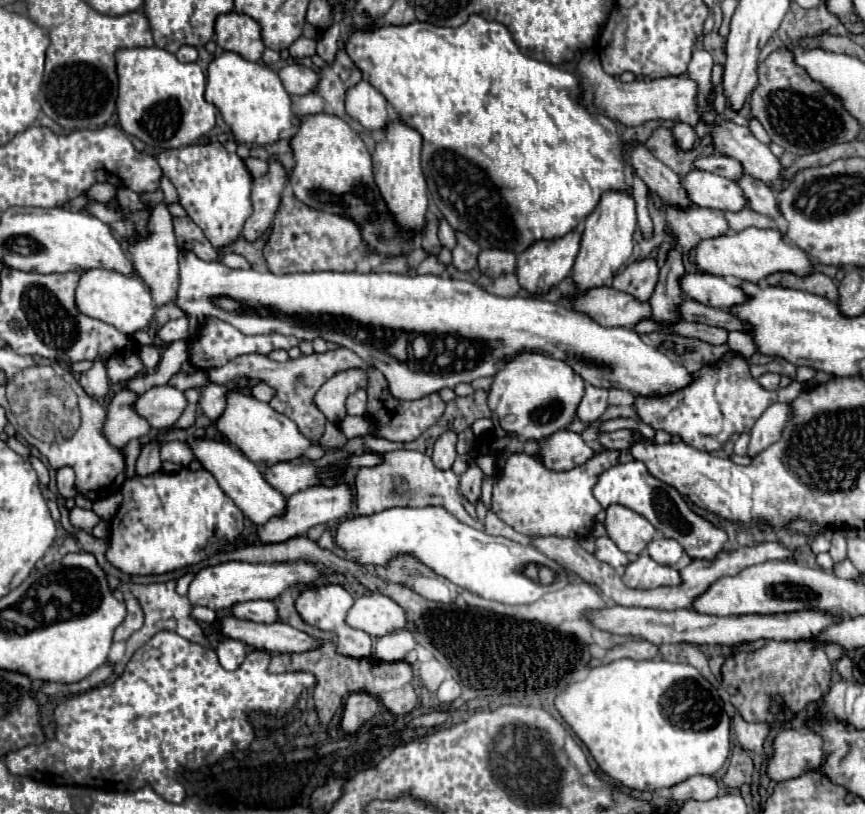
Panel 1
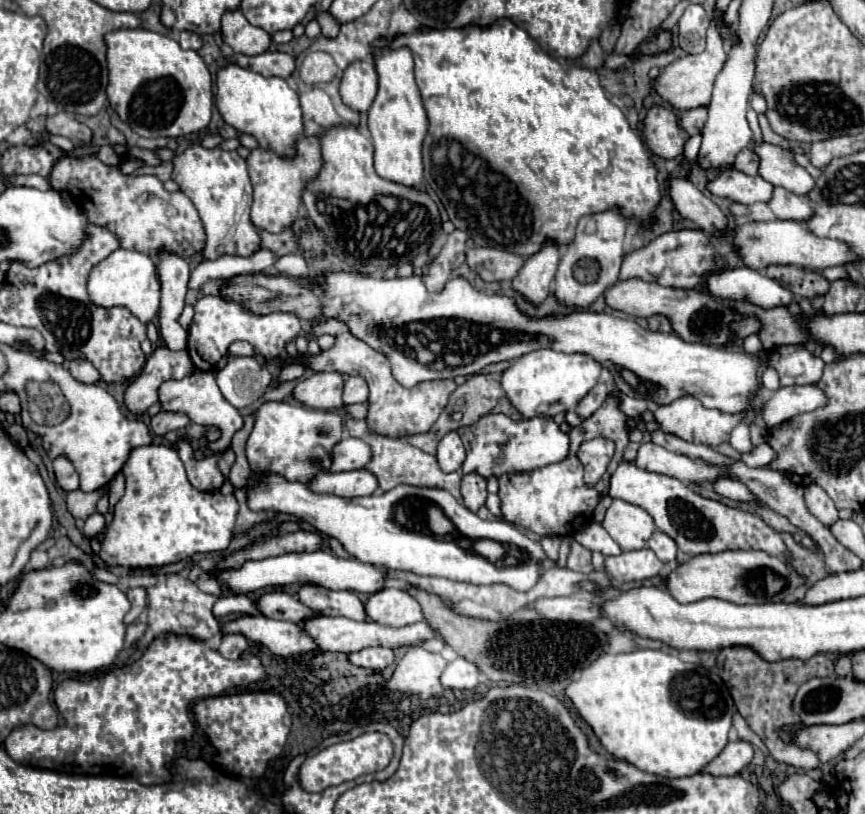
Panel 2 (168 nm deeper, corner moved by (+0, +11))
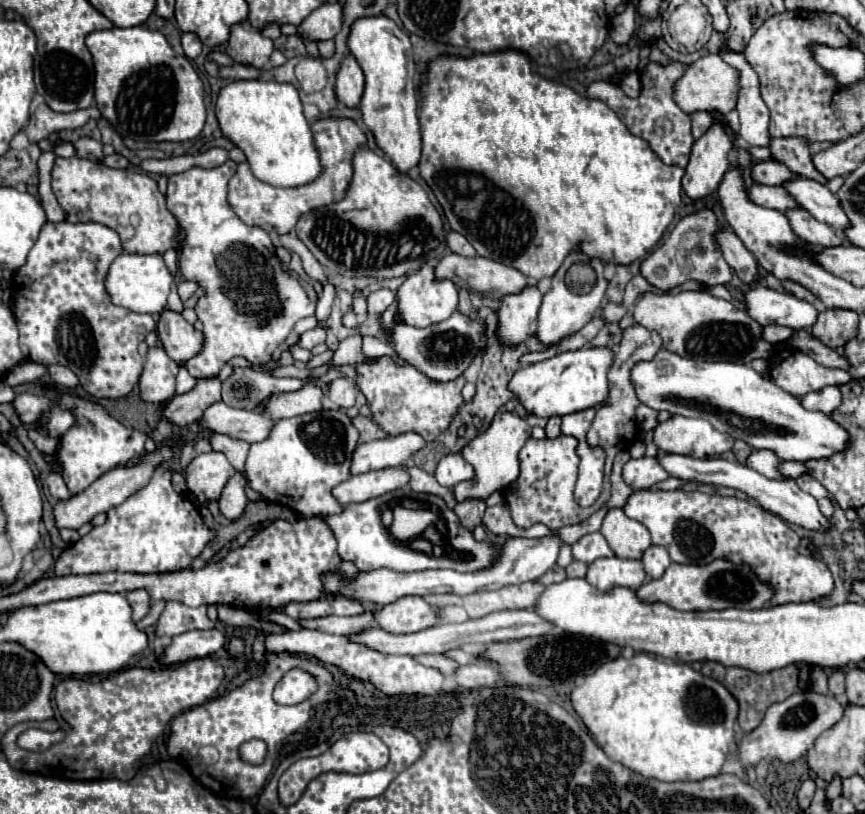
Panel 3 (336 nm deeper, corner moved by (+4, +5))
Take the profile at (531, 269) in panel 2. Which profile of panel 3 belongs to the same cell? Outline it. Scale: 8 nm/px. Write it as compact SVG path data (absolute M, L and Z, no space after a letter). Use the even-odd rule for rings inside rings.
M527 285L521 293L505 295L499 307L499 335L505 343L521 343L537 331L541 307L541 291L537 285Z

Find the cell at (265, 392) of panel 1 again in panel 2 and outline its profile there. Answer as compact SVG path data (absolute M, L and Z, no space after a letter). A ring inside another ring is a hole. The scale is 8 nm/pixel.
M297 363L297 365L285 365L283 369L281 369L281 375L279 375L279 383L283 383L283 381L293 381L293 379L299 379L299 377L303 377L305 375L305 371L307 371L307 365L305 363Z

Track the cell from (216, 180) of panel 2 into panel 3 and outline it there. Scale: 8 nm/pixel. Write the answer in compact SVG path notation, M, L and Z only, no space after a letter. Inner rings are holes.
M227 161L227 163L223 163L223 165L219 165L219 167L213 167L213 169L203 169L203 167L191 167L191 169L187 169L187 171L183 171L183 173L177 173L177 175L171 175L169 177L169 185L167 185L167 209L177 217L177 221L181 223L181 227L187 231L187 243L183 245L183 249L181 249L181 255L179 255L179 271L183 273L183 277L185 279L189 279L189 281L197 281L203 289L205 289L205 295L197 301L197 305L195 305L195 311L197 311L197 317L199 317L199 321L203 323L203 335L205 335L205 347L201 349L201 355L195 355L193 359L189 359L187 361L187 371L195 377L195 379L207 379L207 377L215 377L217 373L219 373L219 369L231 359L231 357L235 357L235 355L241 355L241 357L247 357L251 363L255 363L255 365L267 365L269 361L271 361L271 355L273 355L273 351L277 349L277 345L291 333L291 329L293 329L293 325L299 321L299 319L303 319L303 317L309 317L309 315L315 315L315 303L307 297L307 293L303 291L303 287L299 285L299 281L297 279L291 279L283 269L281 269L281 261L275 257L275 249L273 249L273 245L271 245L271 239L269 239L269 235L263 231L263 229L259 229L259 227L249 227L249 225L245 225L239 217L237 217L237 213L229 207L229 203L227 203L227 183L229 183L229 179L235 175L235 169L237 169L237 163L235 161Z

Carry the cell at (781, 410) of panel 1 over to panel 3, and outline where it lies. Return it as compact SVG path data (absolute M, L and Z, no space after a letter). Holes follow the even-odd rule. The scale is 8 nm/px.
M825 387L821 391L813 391L809 395L803 395L801 403L805 403L805 409L809 409L809 411L831 413L841 403L841 393L837 387Z

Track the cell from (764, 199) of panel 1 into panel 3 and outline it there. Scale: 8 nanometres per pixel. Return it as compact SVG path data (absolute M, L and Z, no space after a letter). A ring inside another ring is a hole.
M795 207L793 211L783 211L783 215L789 219L793 233L797 237L805 239L813 247L829 247L829 245L841 245L843 243L843 237L833 227L813 219L801 207Z

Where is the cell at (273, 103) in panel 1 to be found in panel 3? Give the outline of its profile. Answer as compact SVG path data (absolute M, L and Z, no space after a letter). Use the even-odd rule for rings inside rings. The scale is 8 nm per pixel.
M263 79L231 81L219 91L215 115L223 135L247 155L257 179L273 187L299 187L311 183L321 173L313 135L303 115L297 89L291 83Z

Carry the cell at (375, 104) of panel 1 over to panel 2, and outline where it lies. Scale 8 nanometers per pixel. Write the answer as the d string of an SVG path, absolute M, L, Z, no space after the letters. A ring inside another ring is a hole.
M353 61L341 77L341 99L355 111L367 111L377 95L377 71L371 61Z

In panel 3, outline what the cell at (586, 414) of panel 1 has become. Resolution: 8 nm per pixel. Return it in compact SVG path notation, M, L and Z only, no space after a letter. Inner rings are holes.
M589 407L589 409L577 411L577 413L565 415L565 417L563 417L561 431L563 431L565 435L573 435L573 437L577 437L577 439L585 439L585 433L587 433L593 417L595 417L595 407Z

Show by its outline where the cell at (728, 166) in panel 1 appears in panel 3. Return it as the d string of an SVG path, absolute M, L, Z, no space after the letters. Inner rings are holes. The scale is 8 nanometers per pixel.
M769 159L769 161L753 161L751 179L763 185L781 185L783 181L795 177L785 165Z

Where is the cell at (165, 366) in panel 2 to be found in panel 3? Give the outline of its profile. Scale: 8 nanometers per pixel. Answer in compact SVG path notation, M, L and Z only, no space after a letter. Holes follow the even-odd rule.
M153 347L147 353L147 361L139 379L139 395L149 403L163 403L175 395L175 377L179 365L169 359L163 347Z

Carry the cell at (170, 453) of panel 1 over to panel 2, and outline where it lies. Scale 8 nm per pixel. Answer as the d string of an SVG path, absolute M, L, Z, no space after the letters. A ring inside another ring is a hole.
M181 441L179 443L179 457L183 459L185 469L187 469L187 477L195 489L199 489L199 491L221 489L225 475L221 473L219 465L217 465L221 459L219 455L207 455L203 461L197 461L197 469L195 469L195 459L191 457L191 445L187 441Z

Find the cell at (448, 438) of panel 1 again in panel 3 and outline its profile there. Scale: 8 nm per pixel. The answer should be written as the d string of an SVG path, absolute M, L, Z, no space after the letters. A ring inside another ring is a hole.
M461 453L443 455L437 463L437 469L435 469L437 481L445 487L455 487L461 481L473 479L473 475L475 475L473 467L463 459Z

